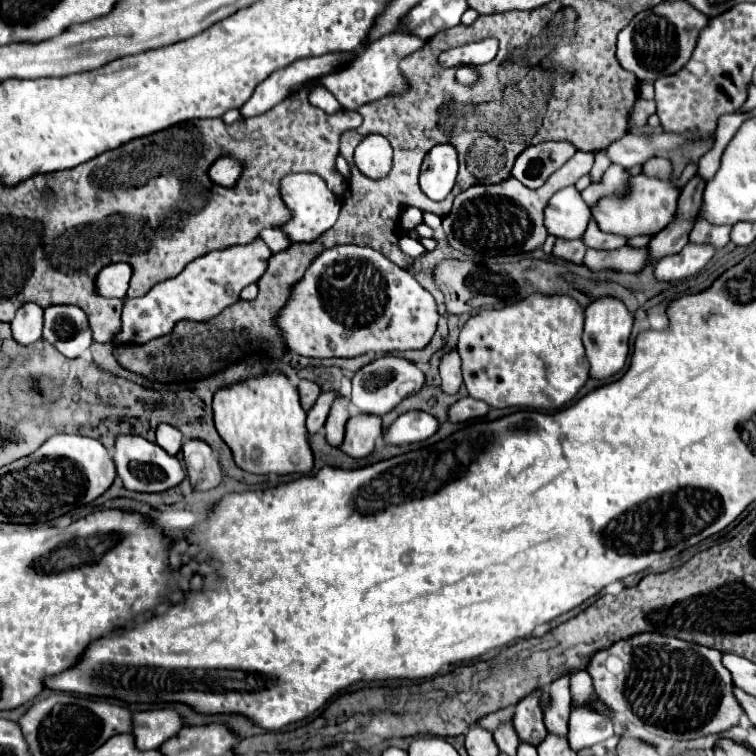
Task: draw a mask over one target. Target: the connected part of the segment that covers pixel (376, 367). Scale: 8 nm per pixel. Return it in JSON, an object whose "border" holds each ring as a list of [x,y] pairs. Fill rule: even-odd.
{"border":[[[384,355],[374,359],[372,363],[364,365],[352,379],[352,397],[350,403],[354,405],[356,411],[360,413],[370,413],[370,415],[386,415],[396,407],[402,399],[408,395],[414,395],[420,391],[426,383],[426,375],[418,369],[414,361],[408,361],[404,357],[396,355]]]}

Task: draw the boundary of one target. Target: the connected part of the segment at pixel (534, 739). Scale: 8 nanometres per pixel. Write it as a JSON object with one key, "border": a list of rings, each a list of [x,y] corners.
{"border":[[[544,689],[532,691],[532,695],[526,695],[524,699],[520,699],[520,703],[516,703],[512,723],[518,737],[526,743],[538,745],[548,733],[542,719],[542,697]]]}

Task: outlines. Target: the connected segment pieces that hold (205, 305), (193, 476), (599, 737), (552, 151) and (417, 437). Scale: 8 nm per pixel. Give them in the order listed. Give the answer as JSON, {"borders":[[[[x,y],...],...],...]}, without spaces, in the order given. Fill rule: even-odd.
{"borders":[[[[254,239],[248,245],[230,247],[224,251],[212,251],[210,255],[198,257],[196,261],[188,263],[186,269],[168,281],[154,285],[144,297],[138,299],[124,299],[122,309],[122,331],[116,335],[116,345],[122,343],[136,343],[144,345],[156,337],[168,335],[174,325],[182,319],[190,321],[206,321],[216,317],[222,309],[230,307],[238,301],[240,291],[256,283],[262,273],[266,271],[266,263],[272,251],[264,245],[262,239]]],[[[202,439],[184,441],[182,455],[190,483],[196,491],[208,491],[220,485],[222,471],[220,471],[218,455],[212,451],[208,443],[204,443]]],[[[570,705],[570,721],[568,721],[568,741],[574,751],[592,747],[616,735],[612,719],[594,709],[592,705]]],[[[548,141],[548,143],[538,143],[532,147],[526,147],[518,155],[518,159],[512,167],[512,175],[528,189],[538,189],[574,153],[576,153],[574,145],[570,145],[566,141],[564,143],[562,141]]],[[[408,411],[400,415],[390,429],[386,431],[386,443],[390,445],[408,445],[408,443],[420,443],[432,437],[438,431],[440,423],[424,413],[424,411]]]]}

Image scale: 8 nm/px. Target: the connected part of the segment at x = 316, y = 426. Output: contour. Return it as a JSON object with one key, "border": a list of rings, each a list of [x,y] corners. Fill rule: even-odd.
{"border":[[[326,391],[326,393],[322,393],[322,395],[318,397],[316,405],[308,411],[308,417],[306,417],[306,429],[308,429],[310,435],[318,433],[318,431],[324,427],[324,421],[326,421],[326,417],[328,417],[328,413],[330,413],[330,407],[332,407],[332,403],[334,403],[338,397],[340,397],[338,391]]]}

